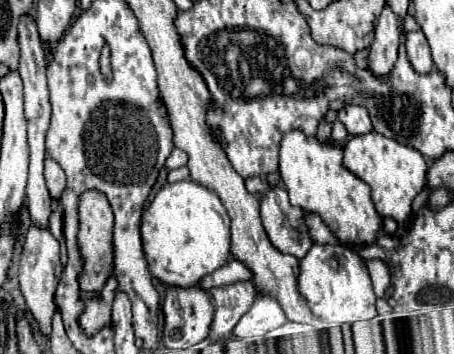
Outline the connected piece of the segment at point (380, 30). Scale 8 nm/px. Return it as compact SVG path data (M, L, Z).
M384 6L368 54L368 70L374 72L374 76L386 78L392 72L398 58L398 34L396 14Z

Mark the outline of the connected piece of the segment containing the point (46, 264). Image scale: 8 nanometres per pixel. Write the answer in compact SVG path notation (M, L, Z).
M32 224L26 232L24 248L22 248L22 258L20 258L20 288L26 300L26 306L30 308L32 316L40 324L42 334L50 334L50 320L54 316L54 292L58 286L58 280L62 276L62 266L60 266L60 250L58 250L58 240L46 230L38 228Z

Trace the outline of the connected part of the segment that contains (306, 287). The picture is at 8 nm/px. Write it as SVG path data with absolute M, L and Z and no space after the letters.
M314 244L300 260L298 292L306 298L312 314L332 324L352 324L358 320L372 320L376 312L376 294L366 268L366 262L346 246Z

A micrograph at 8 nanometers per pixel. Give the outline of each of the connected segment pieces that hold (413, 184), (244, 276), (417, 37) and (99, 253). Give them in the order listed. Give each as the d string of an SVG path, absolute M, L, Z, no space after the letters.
M378 132L350 138L344 146L344 166L372 188L372 202L376 206L376 212L382 218L394 218L398 224L406 222L412 212L412 200L426 186L428 164L424 156L418 150L386 138Z
M230 258L230 262L224 266L224 268L218 268L214 274L206 276L200 286L204 290L210 290L214 286L226 286L226 284L234 284L238 280L252 280L252 270L242 262L242 260L236 260L236 258Z
M422 30L406 34L406 52L408 52L408 60L410 60L412 68L418 74L428 74L434 68L434 62L430 56L430 46L428 46L428 40L422 34Z
M98 190L82 192L78 204L78 248L82 252L82 276L78 276L78 284L82 284L82 292L100 294L106 280L112 276L112 264L114 264L112 232L114 232L114 214L106 196L102 196L102 192Z

